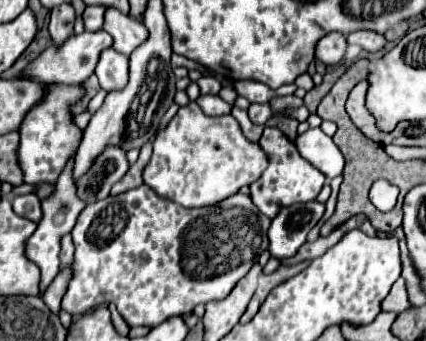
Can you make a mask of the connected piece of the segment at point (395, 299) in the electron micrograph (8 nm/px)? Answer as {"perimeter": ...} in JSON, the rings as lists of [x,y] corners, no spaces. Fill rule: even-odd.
{"perimeter":[[[398,279],[388,297],[382,301],[382,311],[394,311],[402,313],[408,307],[408,295],[406,295],[406,285],[404,279]]]}

